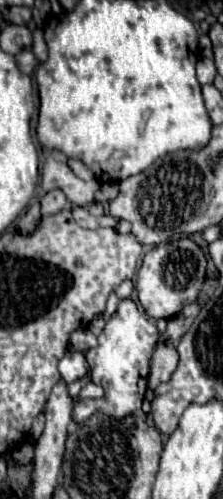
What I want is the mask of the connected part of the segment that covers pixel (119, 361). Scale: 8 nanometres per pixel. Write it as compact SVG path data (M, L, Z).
M125 299L119 303L119 309L107 321L103 333L99 335L99 345L85 353L89 369L91 369L91 379L93 383L105 389L105 395L101 399L77 401L73 409L73 419L77 425L83 425L95 413L121 419L141 409L145 389L147 389L147 375L141 373L141 367L143 369L149 367L158 339L159 331L153 319L139 311L131 299Z

